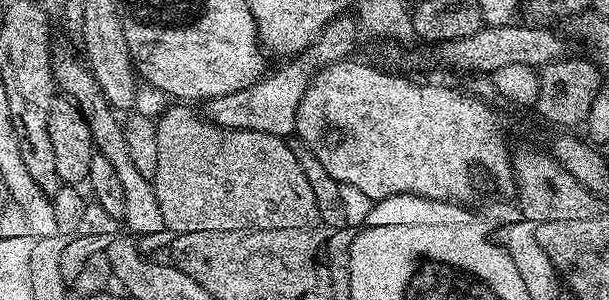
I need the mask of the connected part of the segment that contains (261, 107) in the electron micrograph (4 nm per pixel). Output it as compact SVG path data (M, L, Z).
M352 16L337 17L325 25L324 31L308 48L284 62L281 69L273 73L271 71L249 88L207 100L203 107L206 118L217 126L231 130L262 131L263 134L274 134L277 137L290 136L296 130L298 107L313 77L325 67L350 58L354 54L352 51L357 43L357 33L359 29Z

